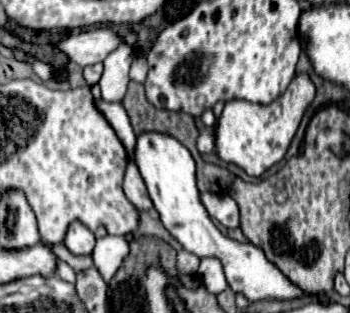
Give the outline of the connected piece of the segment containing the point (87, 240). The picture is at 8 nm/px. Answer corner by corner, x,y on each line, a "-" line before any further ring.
73,222
73,226
69,226
69,230
67,230
65,246
75,256
89,256
95,246
95,236
91,230
85,230
85,226
81,226
81,222

